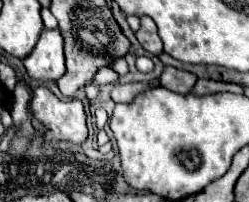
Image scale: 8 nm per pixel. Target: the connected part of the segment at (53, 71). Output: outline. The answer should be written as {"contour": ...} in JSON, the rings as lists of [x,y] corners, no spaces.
{"contour":[[[43,29],[35,49],[23,61],[31,79],[35,81],[57,81],[65,71],[65,55],[63,55],[63,37],[59,29],[49,31]]]}

